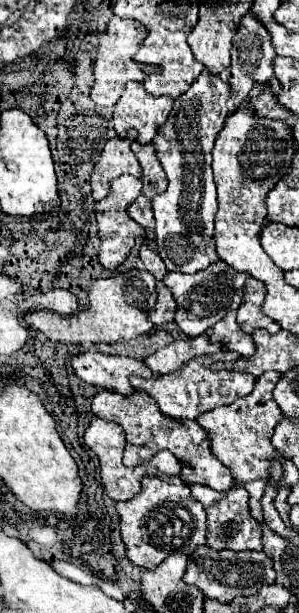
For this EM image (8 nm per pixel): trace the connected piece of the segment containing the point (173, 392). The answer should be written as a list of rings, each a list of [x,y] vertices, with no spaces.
[[[193,358],[189,363],[185,363],[185,367],[181,367],[181,371],[173,371],[169,375],[159,375],[155,379],[143,379],[143,377],[133,377],[129,379],[133,383],[135,389],[145,391],[147,395],[151,395],[155,399],[155,403],[159,405],[159,411],[173,417],[173,419],[197,419],[197,415],[213,409],[213,407],[221,407],[221,405],[229,405],[239,397],[247,397],[253,391],[256,378],[252,375],[239,373],[234,371],[211,371],[207,361],[200,361],[199,358]]]

